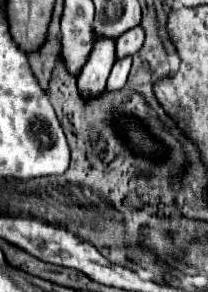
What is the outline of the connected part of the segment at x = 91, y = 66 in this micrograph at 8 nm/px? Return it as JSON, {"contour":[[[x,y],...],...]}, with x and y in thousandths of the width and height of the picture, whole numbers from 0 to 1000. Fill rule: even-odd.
{"contour":[[[462,130],[433,199],[385,240],[375,301],[394,322],[471,322],[500,308],[548,219],[548,130]]]}

